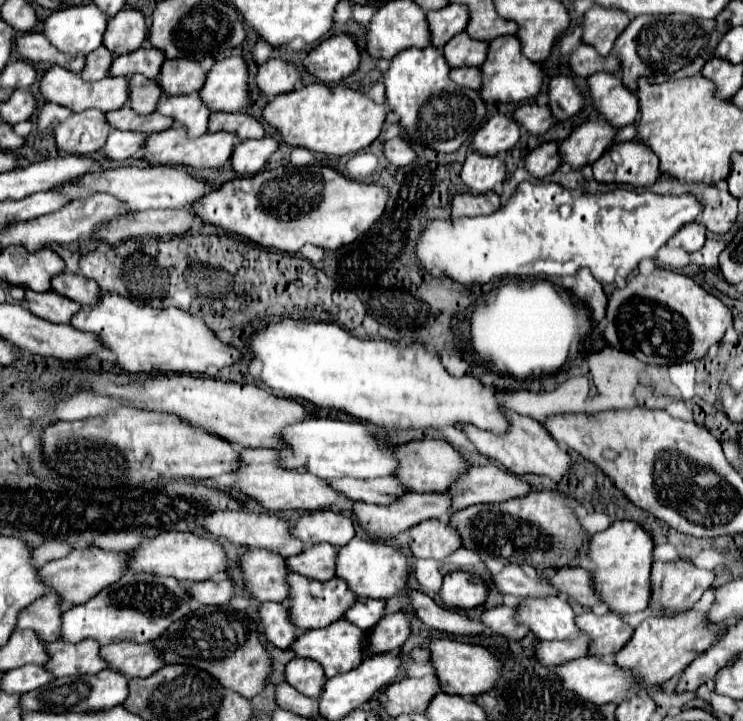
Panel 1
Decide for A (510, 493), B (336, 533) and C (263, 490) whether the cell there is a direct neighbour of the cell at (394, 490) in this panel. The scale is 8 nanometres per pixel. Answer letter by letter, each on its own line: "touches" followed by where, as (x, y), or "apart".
A: apart
B: apart
C: touches (339, 491)

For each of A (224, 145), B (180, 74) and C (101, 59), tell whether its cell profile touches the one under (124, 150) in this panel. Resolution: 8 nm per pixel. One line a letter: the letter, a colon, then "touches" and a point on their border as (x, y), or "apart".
A: touches (144, 145)
B: apart
C: apart

